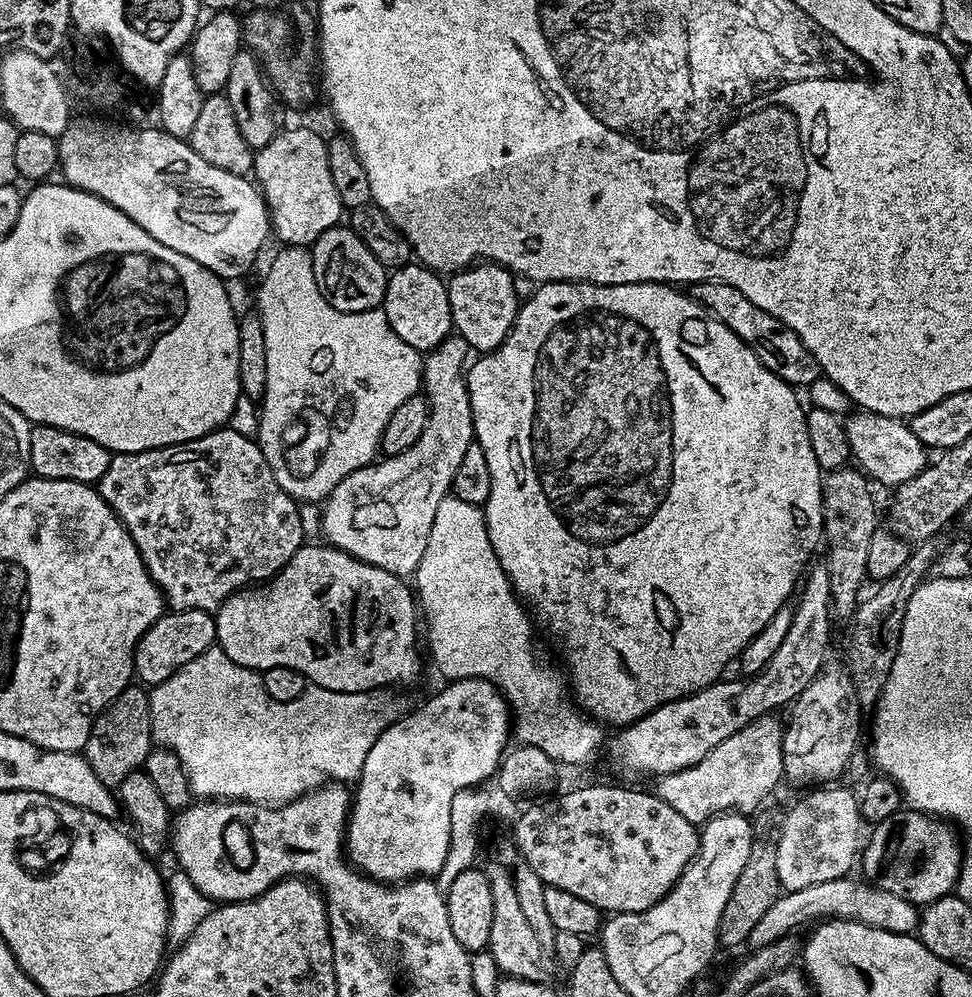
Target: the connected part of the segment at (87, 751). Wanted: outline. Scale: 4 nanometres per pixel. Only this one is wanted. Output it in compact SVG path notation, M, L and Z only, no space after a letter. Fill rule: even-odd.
M136 687L124 688L118 698L114 698L107 708L97 714L82 753L88 760L90 770L94 770L101 782L113 790L119 789L120 783L127 776L143 769L154 747L148 692L143 687Z

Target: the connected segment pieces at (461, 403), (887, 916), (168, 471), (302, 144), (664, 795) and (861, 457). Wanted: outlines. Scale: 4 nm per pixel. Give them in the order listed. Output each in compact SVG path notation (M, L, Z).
M453 334L423 357L422 392L429 410L426 430L422 430L422 438L410 450L402 450L397 456L384 456L366 468L355 468L338 482L322 508L322 532L325 537L328 535L326 540L331 547L401 578L415 573L422 554L430 547L440 504L451 493L454 474L458 474L458 466L474 442L465 376L468 355L466 341Z
M851 875L830 878L826 882L814 882L814 886L802 886L802 890L784 892L770 906L770 910L762 915L762 920L754 926L754 930L750 931L747 943L752 944L753 949L765 948L800 930L796 928L803 924L811 925L813 922L826 920L853 920L899 936L911 936L919 929L921 909L910 903L905 896L882 890L863 879L852 879Z
M232 426L218 428L215 432L185 444L171 444L165 448L151 448L141 452L115 453L106 474L102 474L102 478L98 482L98 491L102 499L116 511L117 518L124 523L124 528L130 534L136 549L140 551L142 562L146 566L150 578L160 589L167 607L178 612L202 610L215 614L236 592L255 585L257 582L271 581L276 573L284 569L286 562L290 562L290 558L294 558L294 554L306 540L302 532L302 523L299 521L297 501L278 486L259 443L253 437L251 440L250 437L235 432Z
M285 127L267 146L255 153L252 161L252 172L255 183L268 207L268 219L271 231L284 246L308 248L326 230L337 227L341 223L340 215L346 212L344 204L338 198L338 186L334 186L334 174L330 174L330 158L328 157L328 140L320 137L312 128Z
M775 715L759 716L740 732L730 734L726 742L718 742L702 762L655 781L654 794L666 806L674 806L682 818L702 826L721 812L752 814L771 794L776 783L784 780L784 729Z
M856 410L852 413L854 414L849 420L843 421L852 451L851 459L857 460L855 463L877 485L878 483L885 484L889 490L895 490L900 485L913 480L920 471L928 467L929 453L923 442L912 433L911 427L904 420L895 420L889 416L879 416L863 410Z

